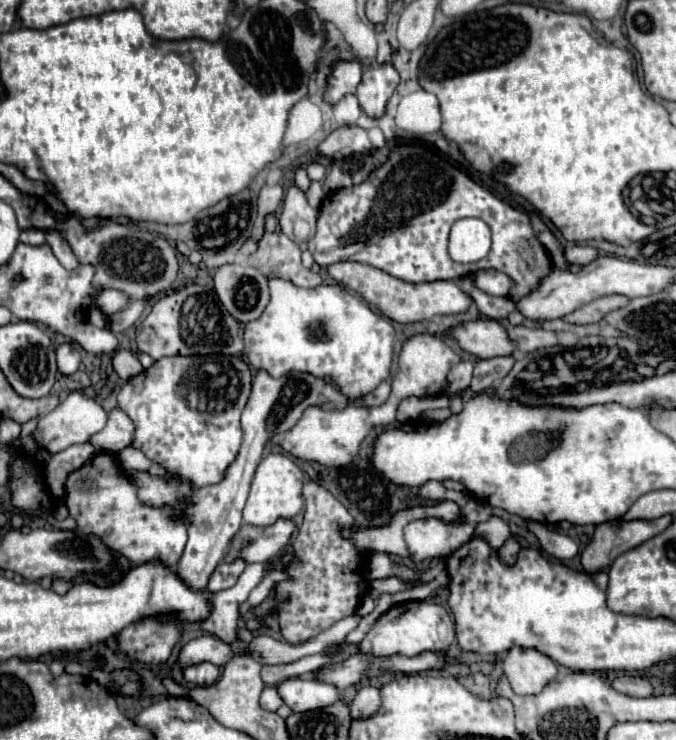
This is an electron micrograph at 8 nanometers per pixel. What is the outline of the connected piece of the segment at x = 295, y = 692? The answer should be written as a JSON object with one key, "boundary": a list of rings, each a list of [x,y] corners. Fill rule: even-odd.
{"boundary":[[[291,678],[285,680],[279,688],[279,696],[293,712],[307,712],[335,704],[343,698],[343,690],[335,688],[335,684],[319,682],[319,680],[301,680]]]}

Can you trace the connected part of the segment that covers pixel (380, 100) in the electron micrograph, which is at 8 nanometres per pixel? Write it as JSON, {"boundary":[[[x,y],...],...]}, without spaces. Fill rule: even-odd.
{"boundary":[[[391,64],[367,66],[363,72],[363,80],[357,88],[357,98],[363,112],[371,118],[381,118],[397,86],[399,74]]]}

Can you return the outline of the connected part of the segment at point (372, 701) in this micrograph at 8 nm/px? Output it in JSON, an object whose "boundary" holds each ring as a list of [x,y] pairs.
{"boundary":[[[363,686],[355,700],[351,702],[351,718],[353,720],[367,720],[371,716],[375,716],[375,712],[379,712],[379,704],[381,704],[381,696],[379,690],[373,686]]]}

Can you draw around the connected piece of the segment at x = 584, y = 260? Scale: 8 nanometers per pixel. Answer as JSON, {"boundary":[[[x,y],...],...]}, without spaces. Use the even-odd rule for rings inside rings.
{"boundary":[[[571,246],[571,248],[565,248],[563,254],[565,254],[567,262],[581,264],[581,266],[585,266],[585,264],[593,262],[595,258],[599,258],[599,252],[591,246]]]}

